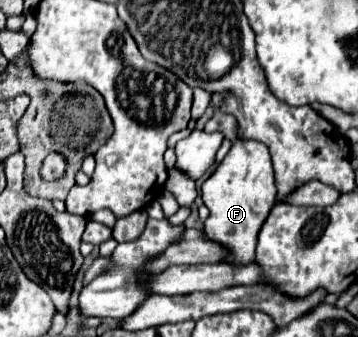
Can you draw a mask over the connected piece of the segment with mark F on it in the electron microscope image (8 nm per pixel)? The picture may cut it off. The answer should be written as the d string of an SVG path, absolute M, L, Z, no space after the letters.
M212 93L212 105L214 105L214 117L204 125L206 131L220 131L224 137L232 143L228 155L216 167L216 171L202 183L202 199L204 205L210 209L208 219L204 221L204 231L208 239L218 241L230 251L228 263L250 263L254 261L254 249L256 249L256 235L266 221L272 205L276 203L276 191L274 191L274 171L270 163L270 153L266 151L264 143L258 143L254 139L242 139L238 137L238 121L234 115L220 111L224 97L218 93Z

